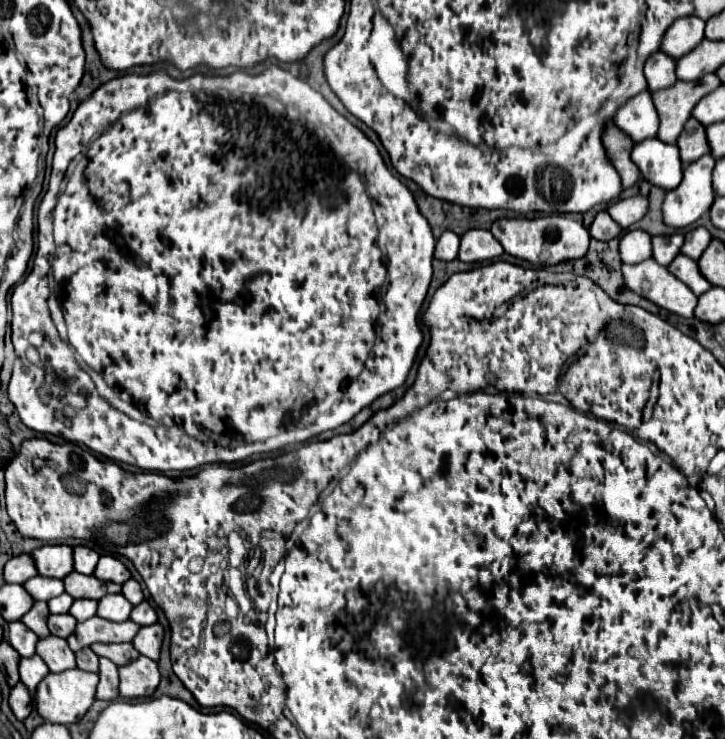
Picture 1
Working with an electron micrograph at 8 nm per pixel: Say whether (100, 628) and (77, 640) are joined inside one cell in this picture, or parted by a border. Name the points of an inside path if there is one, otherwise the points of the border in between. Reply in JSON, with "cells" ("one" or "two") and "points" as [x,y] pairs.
{"cells":"one","points":[[91,638]]}

